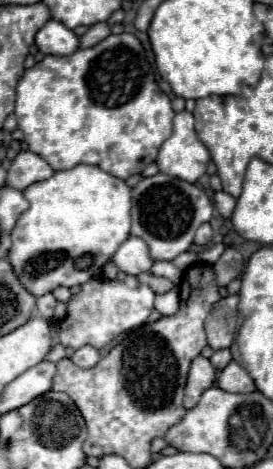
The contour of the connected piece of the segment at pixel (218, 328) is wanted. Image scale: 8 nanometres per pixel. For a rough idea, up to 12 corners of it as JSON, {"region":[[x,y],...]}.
{"region":[[237,295],[223,297],[205,319],[213,351],[231,347]]}

